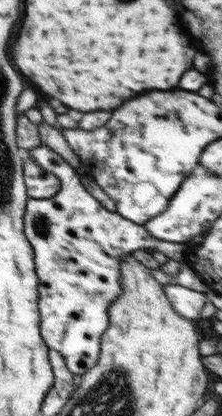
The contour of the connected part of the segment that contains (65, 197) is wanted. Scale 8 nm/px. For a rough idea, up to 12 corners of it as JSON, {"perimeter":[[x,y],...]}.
{"perimeter":[[30,150],[60,184],[28,197],[24,234],[46,347],[82,376],[97,364],[122,255],[189,243],[102,207],[76,167]]}

